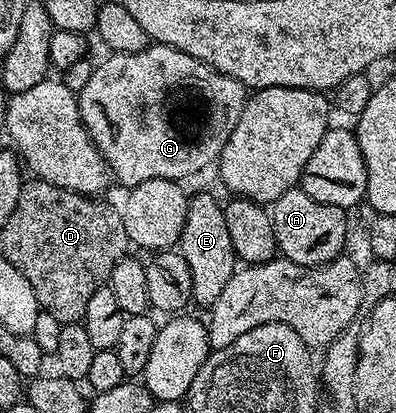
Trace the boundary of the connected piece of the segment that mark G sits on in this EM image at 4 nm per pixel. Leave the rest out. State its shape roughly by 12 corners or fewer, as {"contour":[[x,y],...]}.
{"contour":[[169,45],[78,100],[124,187],[215,166],[249,90]]}

